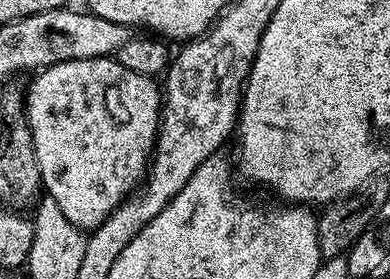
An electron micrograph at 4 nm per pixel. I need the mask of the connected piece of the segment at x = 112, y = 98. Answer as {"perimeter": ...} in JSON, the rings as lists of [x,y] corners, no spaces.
{"perimeter":[[[114,57],[86,58],[85,60],[69,60],[45,66],[34,75],[31,87],[25,90],[25,113],[27,123],[33,136],[33,148],[37,156],[37,168],[41,172],[42,189],[45,194],[57,202],[65,217],[81,231],[90,232],[101,225],[121,203],[135,193],[137,187],[147,176],[147,168],[151,165],[151,156],[155,152],[155,138],[159,135],[159,116],[161,113],[161,86],[155,78],[141,76],[137,72],[129,72],[125,64],[116,62]]]}

